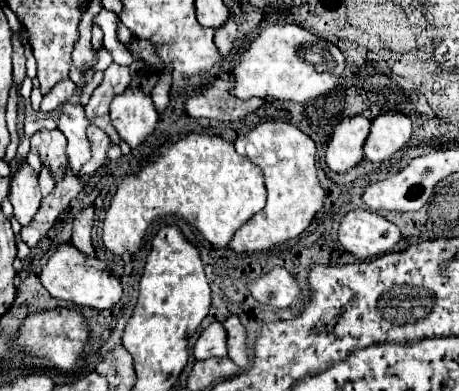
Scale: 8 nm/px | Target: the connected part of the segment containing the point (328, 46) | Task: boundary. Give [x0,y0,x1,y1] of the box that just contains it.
[232,22,346,102]

